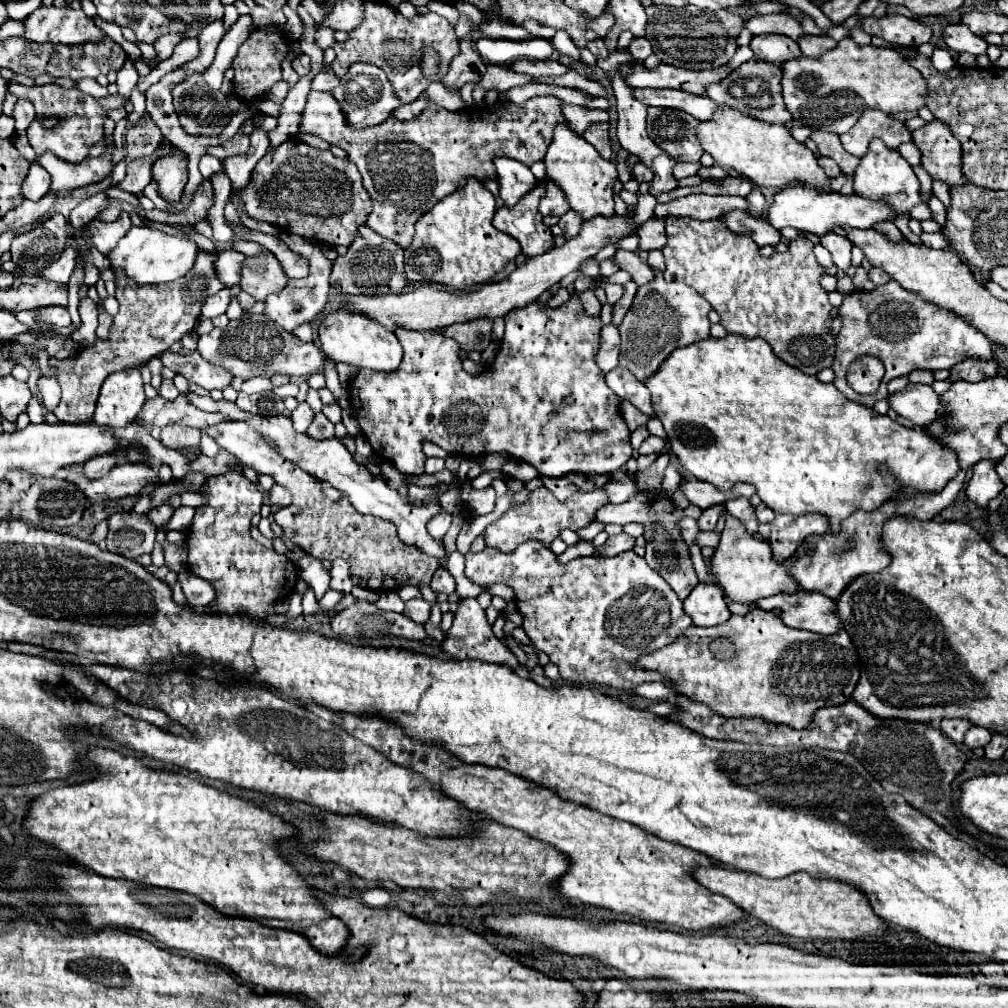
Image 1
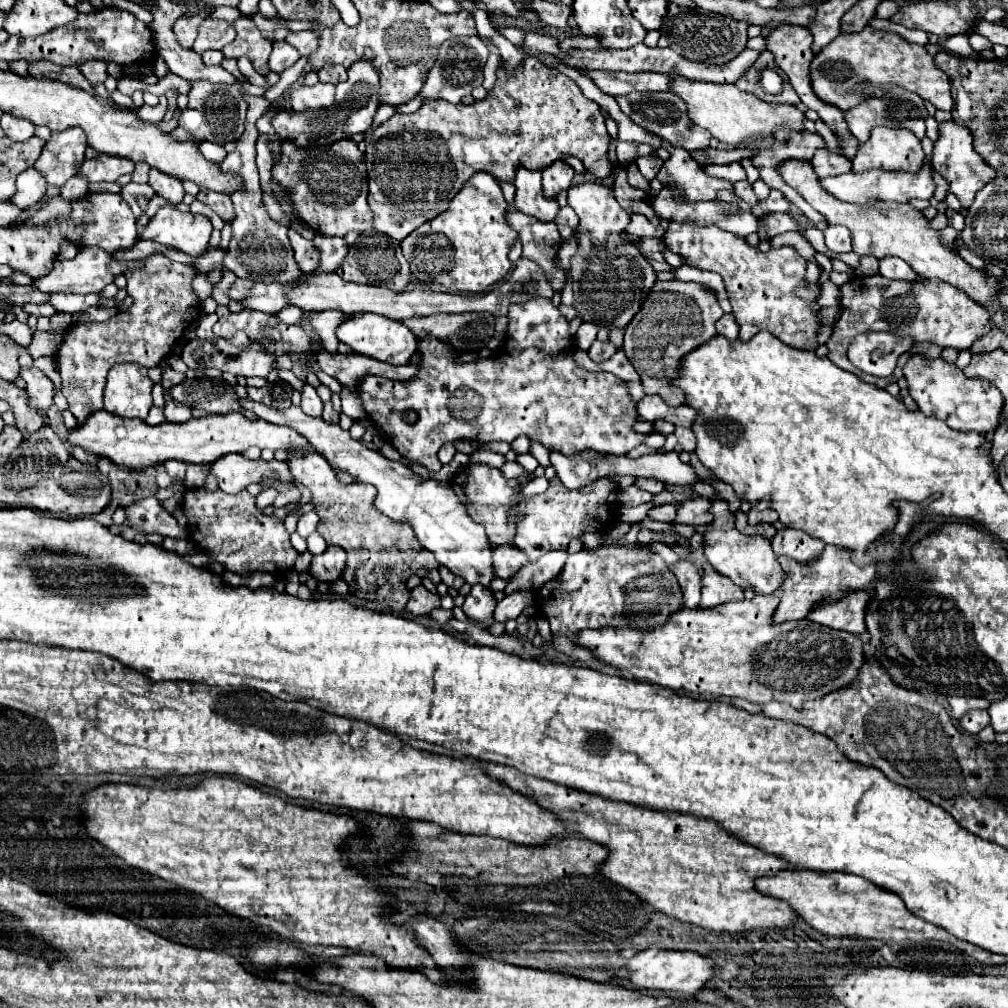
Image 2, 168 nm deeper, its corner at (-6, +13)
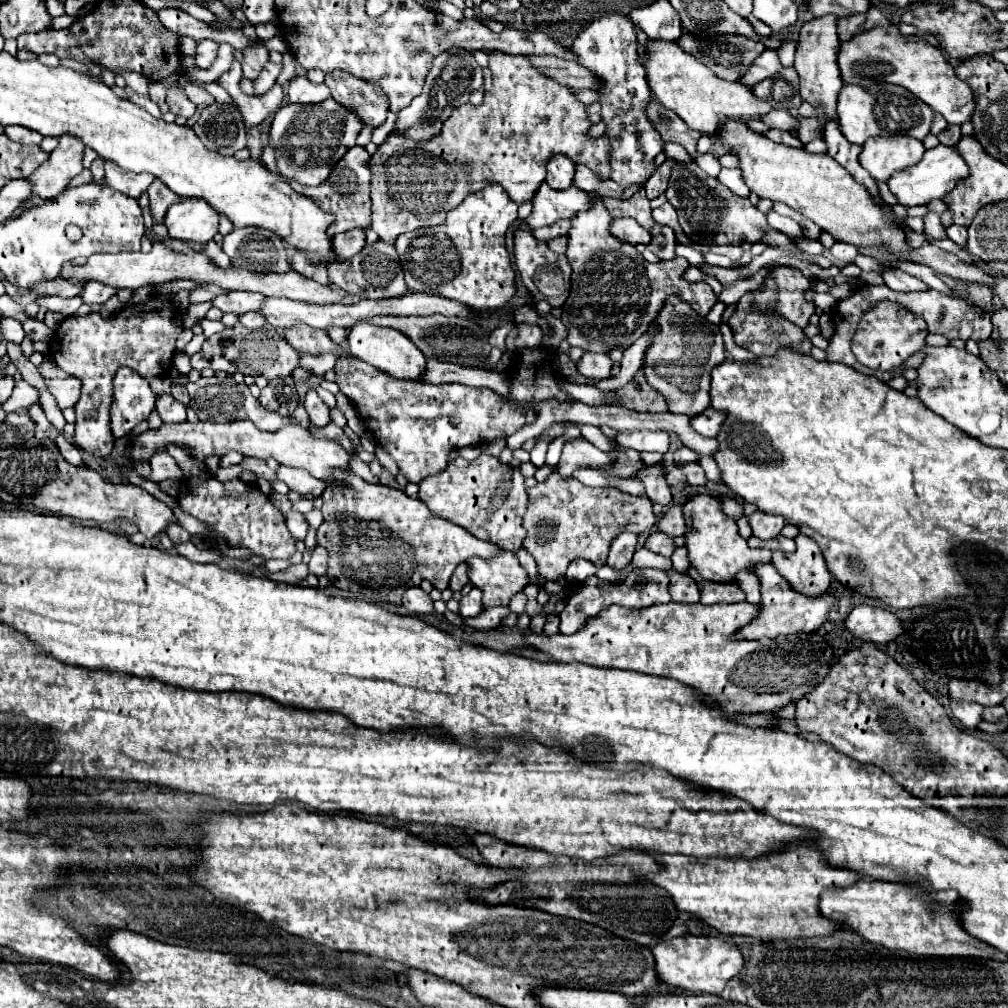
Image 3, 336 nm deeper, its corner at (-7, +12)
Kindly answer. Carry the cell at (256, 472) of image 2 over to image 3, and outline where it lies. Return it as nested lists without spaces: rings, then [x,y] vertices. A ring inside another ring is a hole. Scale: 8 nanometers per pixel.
[[[280,465],[278,471],[276,471],[276,477],[280,481],[284,481],[292,491],[300,493],[300,495],[306,495],[306,497],[320,497],[322,491],[326,489],[326,483],[312,477],[308,471],[304,469],[296,469],[296,467],[286,467],[286,465]]]

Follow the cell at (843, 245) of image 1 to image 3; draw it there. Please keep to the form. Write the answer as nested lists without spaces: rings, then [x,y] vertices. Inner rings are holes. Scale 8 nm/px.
[[[836,241],[830,251],[832,251],[832,255],[834,255],[838,261],[842,261],[844,265],[846,265],[846,263],[852,263],[854,257],[858,255],[858,249],[856,249],[856,247],[852,247],[852,245],[848,245],[848,243],[840,243],[840,241]]]

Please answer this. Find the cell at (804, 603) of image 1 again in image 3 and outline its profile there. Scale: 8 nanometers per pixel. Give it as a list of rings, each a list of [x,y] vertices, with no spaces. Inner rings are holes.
[[[866,603],[856,605],[848,613],[848,617],[844,619],[844,627],[856,639],[870,643],[888,643],[904,633],[904,627],[894,613],[890,613],[884,607],[866,605]]]

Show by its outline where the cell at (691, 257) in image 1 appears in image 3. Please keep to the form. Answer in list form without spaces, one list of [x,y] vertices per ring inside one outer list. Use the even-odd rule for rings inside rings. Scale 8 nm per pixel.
[[[768,271],[768,275],[764,277],[764,283],[756,289],[756,291],[748,291],[742,295],[742,299],[736,305],[734,315],[730,317],[728,325],[732,327],[734,333],[734,341],[736,345],[752,351],[754,355],[774,355],[776,347],[792,347],[794,351],[800,353],[810,353],[812,343],[808,341],[808,337],[804,335],[804,331],[790,323],[786,317],[780,317],[774,313],[774,305],[778,301],[778,289],[776,289],[776,279],[772,277],[772,271]]]

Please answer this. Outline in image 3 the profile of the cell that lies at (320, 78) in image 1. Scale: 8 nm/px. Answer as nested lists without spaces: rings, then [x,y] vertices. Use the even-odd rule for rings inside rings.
[[[332,71],[326,75],[326,85],[332,89],[332,99],[352,107],[360,119],[364,119],[364,125],[378,127],[386,121],[388,105],[380,91],[376,91],[370,83],[364,83],[346,71]]]

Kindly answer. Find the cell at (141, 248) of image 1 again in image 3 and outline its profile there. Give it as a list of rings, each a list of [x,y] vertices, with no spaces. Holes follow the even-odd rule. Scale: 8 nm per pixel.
[[[184,199],[168,209],[164,223],[168,235],[192,245],[204,245],[218,233],[218,213],[204,199]]]

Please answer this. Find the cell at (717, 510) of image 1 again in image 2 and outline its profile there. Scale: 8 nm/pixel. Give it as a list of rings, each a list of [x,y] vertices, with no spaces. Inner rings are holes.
[[[687,496],[683,500],[683,504],[679,506],[679,510],[677,510],[675,524],[693,524],[693,526],[709,524],[711,522],[709,506],[711,506],[711,500],[709,498]]]

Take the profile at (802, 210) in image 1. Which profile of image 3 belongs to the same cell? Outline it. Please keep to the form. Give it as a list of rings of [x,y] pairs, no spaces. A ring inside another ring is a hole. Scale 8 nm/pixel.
[[[938,145],[934,149],[928,149],[924,153],[924,157],[920,159],[920,163],[894,173],[888,179],[888,187],[892,191],[892,195],[898,199],[898,205],[902,207],[912,207],[912,205],[926,205],[932,199],[942,199],[946,193],[952,191],[952,187],[956,185],[958,179],[968,175],[968,167],[964,163],[964,159],[958,155],[958,151],[954,147],[946,147],[946,145]]]

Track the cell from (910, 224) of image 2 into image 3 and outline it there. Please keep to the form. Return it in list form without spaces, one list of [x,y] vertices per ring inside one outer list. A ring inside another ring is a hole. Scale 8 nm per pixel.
[[[724,119],[724,123],[720,123],[720,135],[724,145],[738,155],[744,181],[758,197],[782,201],[802,211],[836,241],[850,243],[854,247],[882,247],[900,259],[910,255],[912,247],[906,241],[904,227],[892,221],[884,203],[878,203],[866,187],[856,183],[832,157],[812,155],[804,149],[774,143],[748,129],[746,123],[734,119]]]

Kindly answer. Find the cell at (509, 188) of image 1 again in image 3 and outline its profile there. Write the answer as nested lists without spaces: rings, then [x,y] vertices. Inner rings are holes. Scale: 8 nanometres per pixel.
[[[542,183],[534,197],[532,197],[532,213],[526,219],[530,229],[540,229],[546,225],[552,225],[558,219],[572,219],[578,211],[588,209],[590,197],[586,191],[580,191],[576,187],[556,191],[550,189],[548,183]]]

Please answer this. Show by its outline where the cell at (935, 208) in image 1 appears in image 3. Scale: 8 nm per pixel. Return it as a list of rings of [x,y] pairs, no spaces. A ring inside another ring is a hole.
[[[950,225],[950,227],[946,229],[946,233],[948,233],[948,239],[952,239],[956,245],[964,247],[964,239],[968,237],[968,233],[966,233],[964,227],[960,227],[960,225]]]

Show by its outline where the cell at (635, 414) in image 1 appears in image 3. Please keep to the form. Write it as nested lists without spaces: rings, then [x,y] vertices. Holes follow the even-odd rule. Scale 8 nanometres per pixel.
[[[710,407],[706,411],[702,411],[700,415],[690,417],[690,427],[700,433],[702,437],[716,437],[720,423],[724,421],[724,413],[720,411],[712,411]]]

